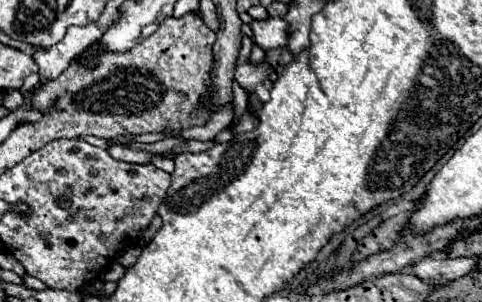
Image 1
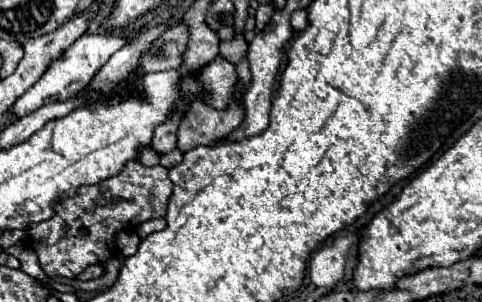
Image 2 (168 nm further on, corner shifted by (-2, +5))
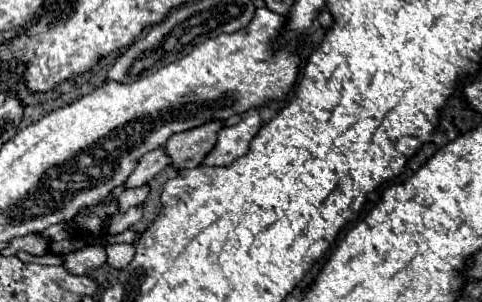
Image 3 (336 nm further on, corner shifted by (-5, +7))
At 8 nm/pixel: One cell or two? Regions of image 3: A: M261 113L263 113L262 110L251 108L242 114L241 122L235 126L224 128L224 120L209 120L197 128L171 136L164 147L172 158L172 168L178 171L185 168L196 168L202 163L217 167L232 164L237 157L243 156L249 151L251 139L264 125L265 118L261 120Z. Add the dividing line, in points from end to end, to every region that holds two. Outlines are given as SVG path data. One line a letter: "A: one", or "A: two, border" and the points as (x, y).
A: two, border (223, 126), (218, 131), (216, 142), (204, 157), (203, 162)

